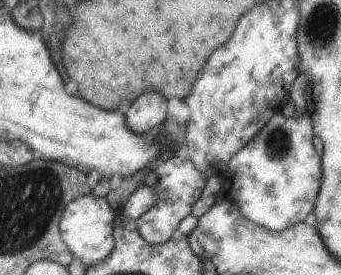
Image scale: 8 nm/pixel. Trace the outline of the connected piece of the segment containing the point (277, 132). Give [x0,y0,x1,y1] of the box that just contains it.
[224,74,323,232]

